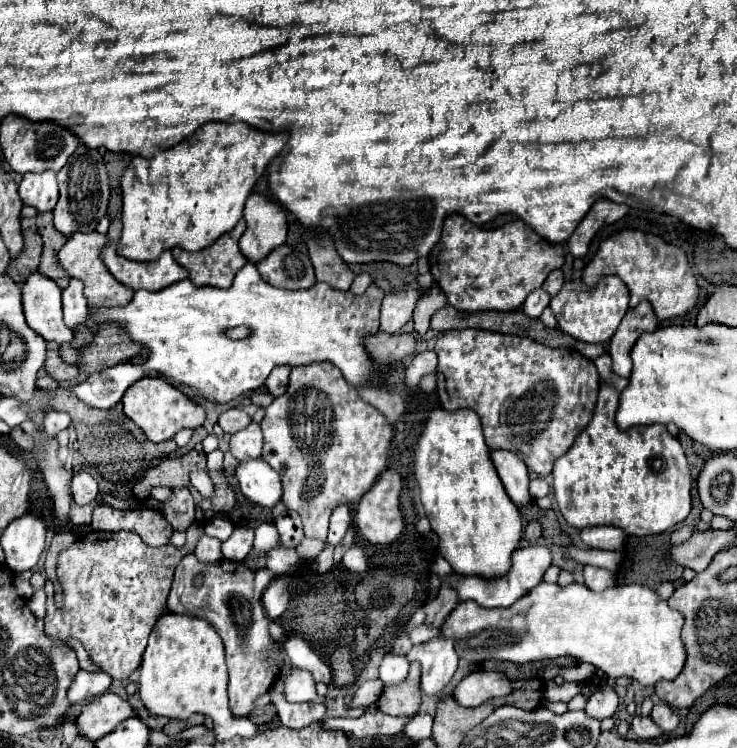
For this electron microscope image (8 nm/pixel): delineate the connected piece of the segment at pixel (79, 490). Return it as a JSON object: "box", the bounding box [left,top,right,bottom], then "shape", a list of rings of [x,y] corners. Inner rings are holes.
{"box":[72,471,98,505],"shape":[[[76,471],[72,477],[72,499],[78,505],[92,503],[98,497],[98,483],[86,473],[86,471]]]}

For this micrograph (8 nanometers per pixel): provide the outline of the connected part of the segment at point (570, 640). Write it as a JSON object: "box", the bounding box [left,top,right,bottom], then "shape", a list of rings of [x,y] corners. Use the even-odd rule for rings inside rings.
{"box":[442,581,686,685],"shape":[[[542,581],[538,587],[534,587],[534,591],[506,609],[484,609],[470,599],[466,603],[458,603],[458,607],[442,623],[442,637],[452,637],[458,657],[472,663],[482,663],[484,659],[530,663],[572,655],[578,661],[596,665],[612,679],[626,675],[640,681],[642,685],[654,685],[660,679],[676,679],[684,667],[686,653],[680,641],[682,625],[682,613],[670,609],[668,603],[658,599],[652,589],[642,585],[618,585],[598,593],[580,583],[560,587],[558,583]]]}

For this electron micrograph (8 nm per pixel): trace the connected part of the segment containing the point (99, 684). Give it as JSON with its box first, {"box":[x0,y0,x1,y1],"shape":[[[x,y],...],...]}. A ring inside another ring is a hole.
{"box":[68,669,112,705],"shape":[[[80,669],[78,675],[74,677],[74,683],[70,685],[70,691],[68,691],[70,705],[76,705],[80,701],[86,701],[86,699],[106,693],[110,683],[112,683],[112,677],[104,671],[102,673],[88,673],[88,671]]]}

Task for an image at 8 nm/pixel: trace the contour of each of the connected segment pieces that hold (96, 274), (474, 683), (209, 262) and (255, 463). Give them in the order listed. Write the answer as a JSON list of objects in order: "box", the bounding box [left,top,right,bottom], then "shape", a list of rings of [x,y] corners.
[{"box":[58,231,134,307],"shape":[[[98,231],[74,233],[64,243],[62,251],[58,251],[58,259],[60,259],[62,267],[68,271],[68,275],[84,281],[84,295],[86,295],[90,307],[116,307],[116,305],[124,305],[134,295],[134,291],[130,287],[118,283],[118,279],[114,279],[114,275],[110,275],[110,271],[98,259],[100,257],[100,249],[104,245],[106,245],[106,235],[100,235]]]},{"box":[454,671,512,707],"shape":[[[474,671],[466,675],[454,689],[454,699],[462,707],[478,707],[494,697],[512,693],[512,681],[498,671]]]},{"box":[172,221,248,287],"shape":[[[240,221],[234,231],[222,235],[210,247],[190,253],[180,247],[172,249],[174,259],[190,271],[190,281],[196,287],[230,287],[236,271],[248,263],[238,247],[238,239],[244,233],[244,221]]]},{"box":[236,459,282,507],"shape":[[[264,459],[240,461],[236,477],[242,493],[262,507],[274,507],[282,497],[280,477],[268,463],[264,463]]]}]

